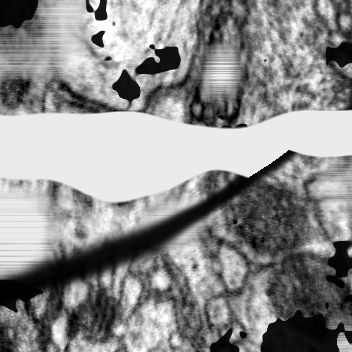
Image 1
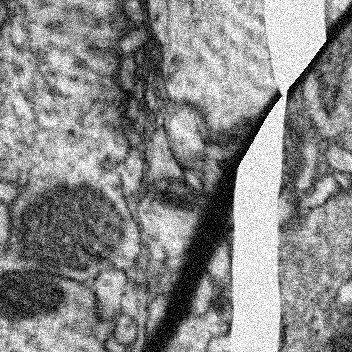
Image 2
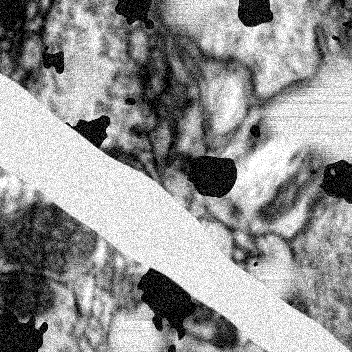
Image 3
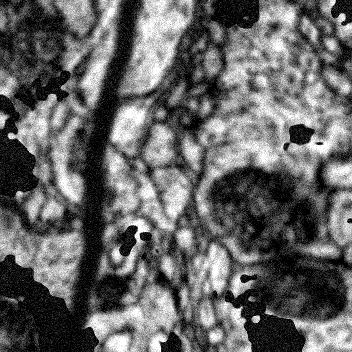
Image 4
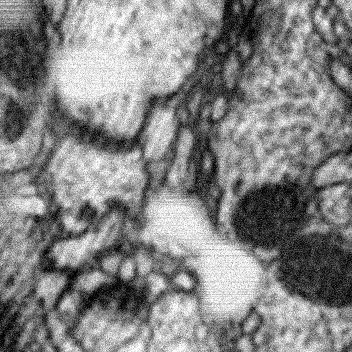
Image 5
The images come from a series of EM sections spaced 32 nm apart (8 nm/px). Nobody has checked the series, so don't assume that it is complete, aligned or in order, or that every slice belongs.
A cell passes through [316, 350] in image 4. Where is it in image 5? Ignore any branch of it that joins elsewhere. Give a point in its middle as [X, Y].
[317, 296]

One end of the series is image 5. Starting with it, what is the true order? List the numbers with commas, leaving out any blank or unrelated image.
5, 1, 4, 3, 2

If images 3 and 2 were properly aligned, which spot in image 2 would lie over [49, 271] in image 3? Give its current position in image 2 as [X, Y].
[66, 266]

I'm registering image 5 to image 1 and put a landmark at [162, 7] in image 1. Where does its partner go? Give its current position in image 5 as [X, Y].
[149, 10]

